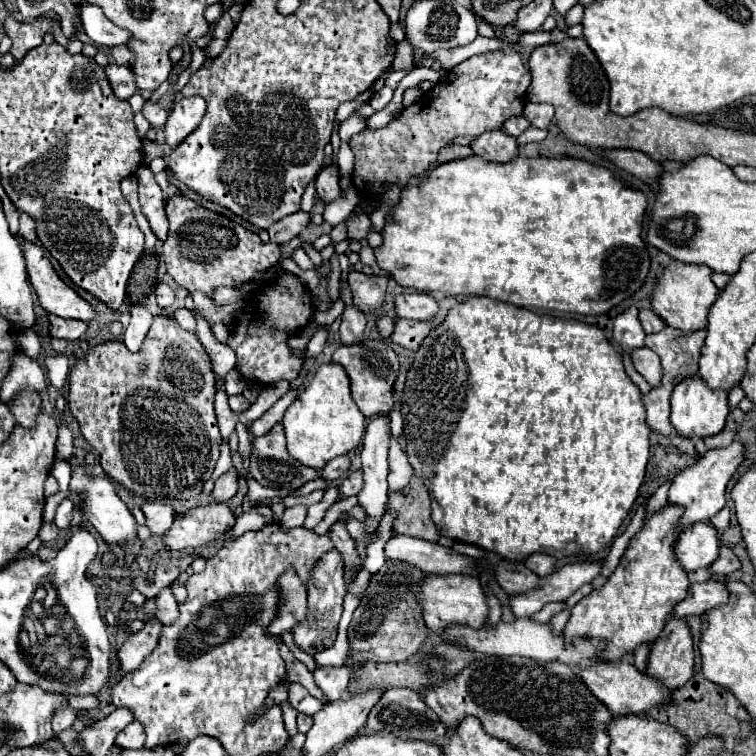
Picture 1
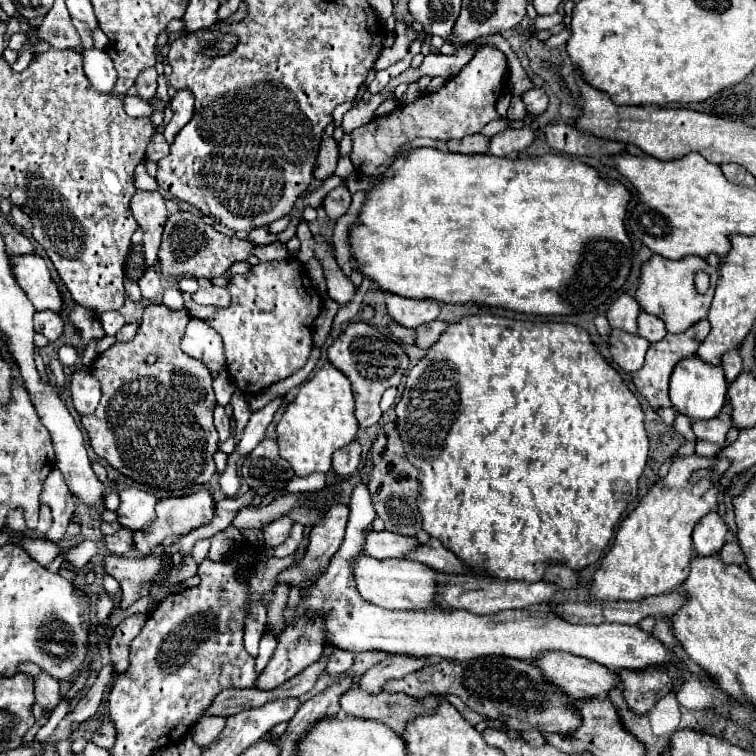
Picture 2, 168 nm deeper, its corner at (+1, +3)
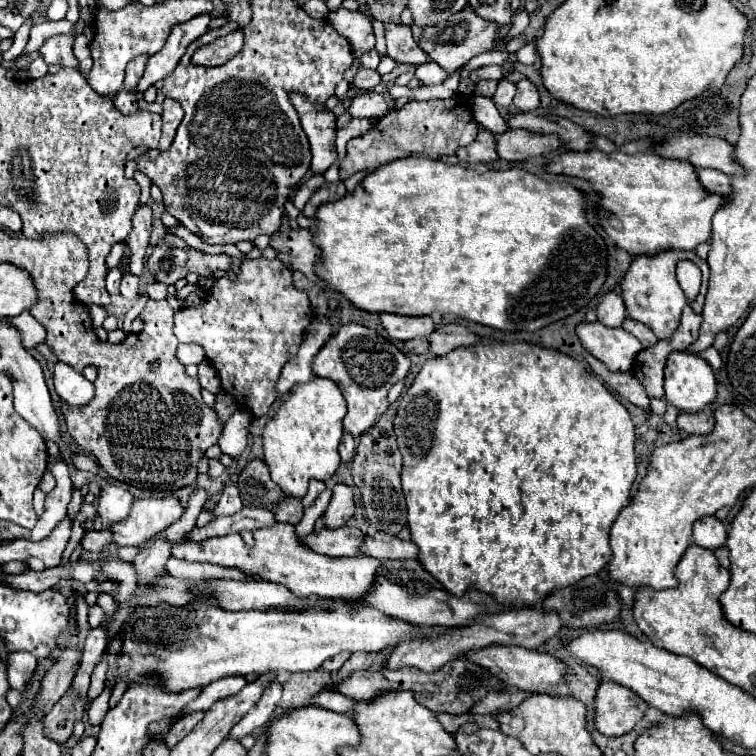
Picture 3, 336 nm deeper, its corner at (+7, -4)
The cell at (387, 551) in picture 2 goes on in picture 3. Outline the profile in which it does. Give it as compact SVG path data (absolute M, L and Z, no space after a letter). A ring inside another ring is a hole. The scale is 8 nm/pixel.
M337 527L337 529L319 529L299 539L311 551L317 551L327 557L353 557L359 555L359 545L363 543L363 533L353 527Z

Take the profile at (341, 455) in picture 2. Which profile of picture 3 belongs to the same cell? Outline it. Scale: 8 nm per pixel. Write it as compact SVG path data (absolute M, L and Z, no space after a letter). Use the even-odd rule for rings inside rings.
M345 433L343 439L341 439L339 455L341 455L341 461L343 461L343 463L349 463L349 461L353 459L353 455L355 455L355 439L353 439L349 433Z

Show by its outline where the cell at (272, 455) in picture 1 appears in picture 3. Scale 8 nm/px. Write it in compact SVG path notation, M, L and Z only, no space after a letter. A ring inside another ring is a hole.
M253 459L245 465L239 475L237 487L241 491L241 499L247 501L247 505L255 507L271 507L283 497L281 487L271 481L267 465L263 465L263 461L259 459Z

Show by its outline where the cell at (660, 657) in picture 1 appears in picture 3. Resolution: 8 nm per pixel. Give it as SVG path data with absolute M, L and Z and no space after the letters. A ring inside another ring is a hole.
M601 681L595 697L595 729L605 737L625 735L643 719L647 707L631 689L613 681Z

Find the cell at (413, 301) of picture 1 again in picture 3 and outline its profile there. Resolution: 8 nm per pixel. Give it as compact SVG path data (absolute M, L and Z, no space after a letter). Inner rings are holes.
M381 313L381 323L391 339L409 341L415 337L431 335L435 331L435 323L431 317L405 317L393 313Z

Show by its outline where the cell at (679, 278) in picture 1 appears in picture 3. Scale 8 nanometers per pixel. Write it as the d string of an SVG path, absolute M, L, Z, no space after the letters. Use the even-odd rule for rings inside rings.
M659 251L659 255L637 255L633 257L623 283L621 283L621 297L625 301L627 307L627 315L639 323L645 323L647 327L653 329L653 333L659 339L667 339L673 335L673 331L679 325L679 317L683 307L687 305L687 297L683 295L677 279L675 279L675 265L681 259L689 259L695 265L699 265L699 269L703 271L703 285L699 295L695 297L695 301L691 303L693 311L701 313L703 309L703 301L705 301L705 293L707 293L707 279L709 279L709 265L707 261L699 259L695 255L695 251Z

